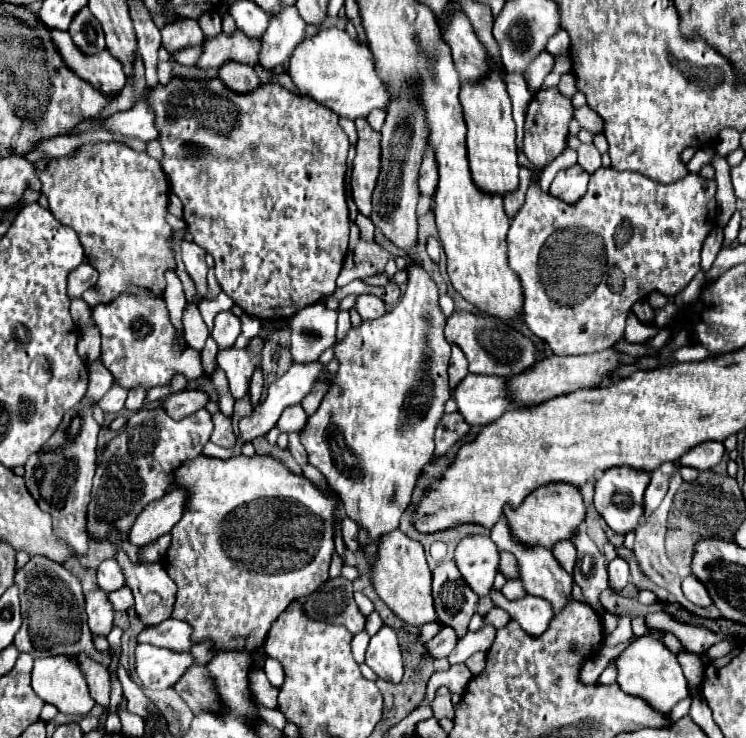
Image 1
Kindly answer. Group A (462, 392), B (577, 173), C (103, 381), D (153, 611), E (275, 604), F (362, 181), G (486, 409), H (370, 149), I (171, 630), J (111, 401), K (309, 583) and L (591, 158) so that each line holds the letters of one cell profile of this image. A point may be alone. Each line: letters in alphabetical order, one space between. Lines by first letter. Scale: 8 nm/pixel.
A G
B
C
D
E K
F H
I
J
L

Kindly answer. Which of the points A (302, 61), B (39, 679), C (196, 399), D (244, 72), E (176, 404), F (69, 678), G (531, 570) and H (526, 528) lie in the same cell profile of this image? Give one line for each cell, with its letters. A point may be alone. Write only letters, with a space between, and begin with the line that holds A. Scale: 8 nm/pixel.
A
B F
C E
D
G
H

